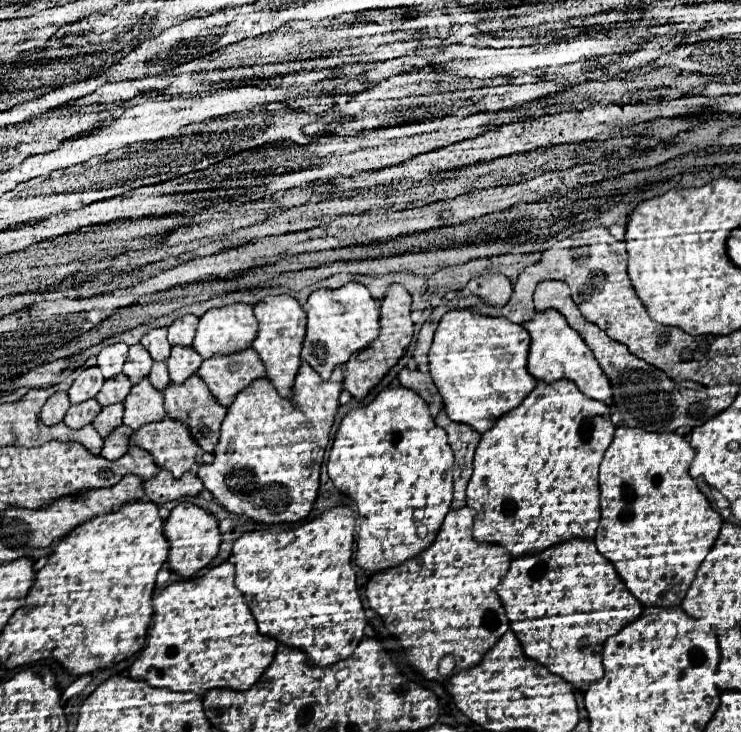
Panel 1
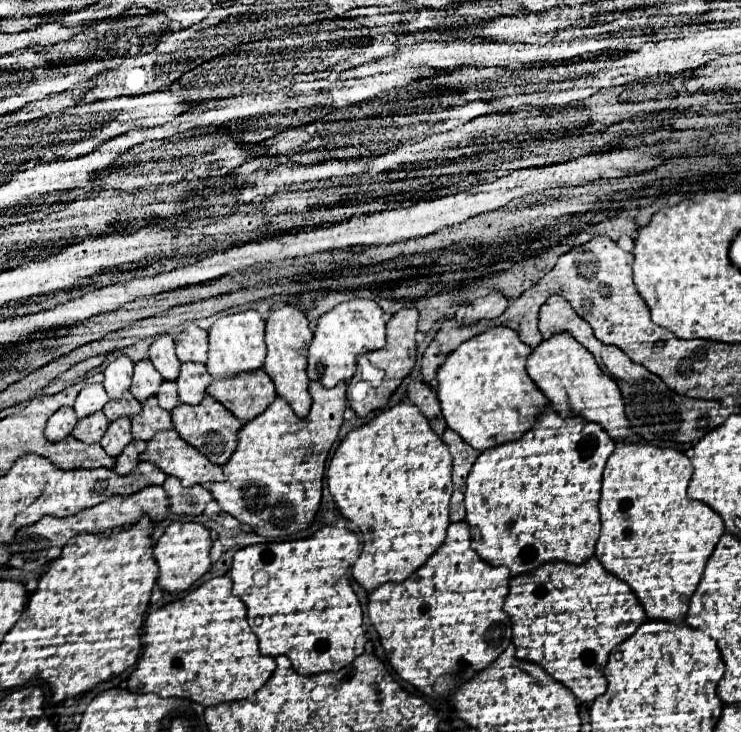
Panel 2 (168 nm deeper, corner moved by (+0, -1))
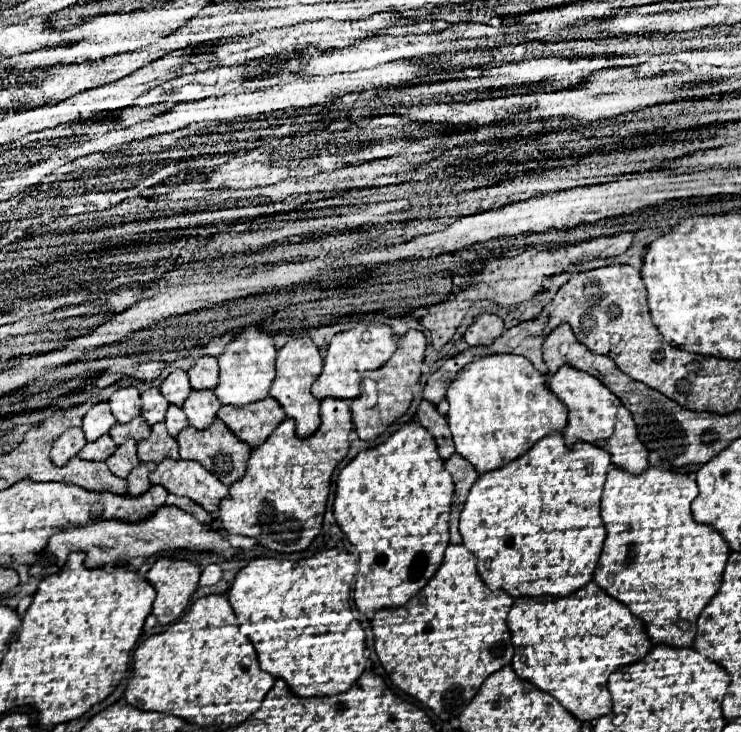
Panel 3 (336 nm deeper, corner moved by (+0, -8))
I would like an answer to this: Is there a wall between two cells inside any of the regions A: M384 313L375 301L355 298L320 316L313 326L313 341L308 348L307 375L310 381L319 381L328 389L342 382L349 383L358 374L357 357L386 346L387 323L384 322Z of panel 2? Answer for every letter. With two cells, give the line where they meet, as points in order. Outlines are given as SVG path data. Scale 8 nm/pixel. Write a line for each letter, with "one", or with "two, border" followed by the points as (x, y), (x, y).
A: one

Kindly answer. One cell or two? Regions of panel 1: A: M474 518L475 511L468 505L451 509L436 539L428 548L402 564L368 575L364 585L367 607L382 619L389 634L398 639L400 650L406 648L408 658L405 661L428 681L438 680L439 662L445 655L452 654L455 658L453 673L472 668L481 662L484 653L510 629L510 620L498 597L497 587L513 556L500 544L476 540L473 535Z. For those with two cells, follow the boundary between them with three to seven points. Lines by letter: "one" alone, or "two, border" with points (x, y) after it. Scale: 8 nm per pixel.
A: one

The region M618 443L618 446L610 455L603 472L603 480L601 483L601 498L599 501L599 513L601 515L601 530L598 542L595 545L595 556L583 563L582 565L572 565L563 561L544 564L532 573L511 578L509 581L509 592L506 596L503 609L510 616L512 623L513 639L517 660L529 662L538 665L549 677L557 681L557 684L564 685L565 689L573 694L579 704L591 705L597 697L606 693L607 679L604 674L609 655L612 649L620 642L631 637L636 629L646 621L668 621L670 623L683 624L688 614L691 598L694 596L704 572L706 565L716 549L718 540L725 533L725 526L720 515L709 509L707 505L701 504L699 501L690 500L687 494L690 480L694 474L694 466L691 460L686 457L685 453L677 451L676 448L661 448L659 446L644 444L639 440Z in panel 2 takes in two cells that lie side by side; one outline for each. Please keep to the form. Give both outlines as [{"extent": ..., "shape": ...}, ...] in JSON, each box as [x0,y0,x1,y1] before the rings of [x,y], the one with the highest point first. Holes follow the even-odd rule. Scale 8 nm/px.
[{"extent":[595,440,725,624],"shape":[[[634,440],[618,443],[618,446],[610,455],[608,462],[603,472],[603,480],[601,483],[601,498],[599,501],[599,513],[601,515],[601,530],[599,534],[598,542],[595,545],[595,557],[600,561],[603,569],[606,572],[618,577],[620,581],[624,581],[630,586],[634,595],[636,595],[638,601],[642,605],[648,620],[651,621],[668,621],[670,623],[683,624],[685,622],[686,615],[688,614],[691,598],[694,596],[698,585],[704,572],[706,565],[716,549],[718,540],[721,539],[725,533],[725,526],[720,515],[709,509],[707,505],[701,504],[699,501],[690,500],[687,494],[690,480],[694,474],[694,466],[691,460],[686,457],[685,453],[677,451],[676,448],[661,448],[659,446],[644,444],[639,440],[635,440],[637,443],[632,443]]]},{"extent":[503,556,648,705],"shape":[[[595,556],[582,565],[553,562],[540,566],[530,574],[511,578],[503,609],[512,623],[511,644],[514,644],[516,659],[544,669],[557,684],[569,689],[580,705],[591,705],[597,697],[606,693],[608,683],[604,669],[612,649],[648,621],[630,586],[606,572]]]}]

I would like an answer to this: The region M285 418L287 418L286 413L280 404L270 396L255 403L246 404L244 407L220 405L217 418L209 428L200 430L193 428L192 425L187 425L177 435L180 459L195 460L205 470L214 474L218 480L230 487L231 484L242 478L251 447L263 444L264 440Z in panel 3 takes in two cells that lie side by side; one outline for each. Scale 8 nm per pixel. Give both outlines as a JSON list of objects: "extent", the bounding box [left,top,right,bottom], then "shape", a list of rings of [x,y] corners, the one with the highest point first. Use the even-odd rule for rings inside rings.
[{"extent":[217,396,287,447],"shape":[[[270,396],[244,407],[220,405],[217,417],[250,447],[263,444],[276,426],[287,418],[280,404]]]},{"extent":[176,418,251,486],"shape":[[[215,418],[209,428],[197,429],[192,425],[187,425],[177,435],[176,440],[179,444],[179,456],[183,460],[195,460],[200,463],[205,470],[214,474],[226,486],[231,486],[234,482],[242,478],[246,460],[249,458],[251,447],[247,443],[239,440],[236,434],[228,428],[220,418]]]}]

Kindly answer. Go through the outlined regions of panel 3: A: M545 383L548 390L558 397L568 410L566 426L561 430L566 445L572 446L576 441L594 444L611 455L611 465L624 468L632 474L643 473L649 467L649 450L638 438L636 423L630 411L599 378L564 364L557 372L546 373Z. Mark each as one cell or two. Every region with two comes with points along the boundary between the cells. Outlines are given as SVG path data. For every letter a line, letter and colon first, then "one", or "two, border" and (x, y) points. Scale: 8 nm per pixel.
A: one

